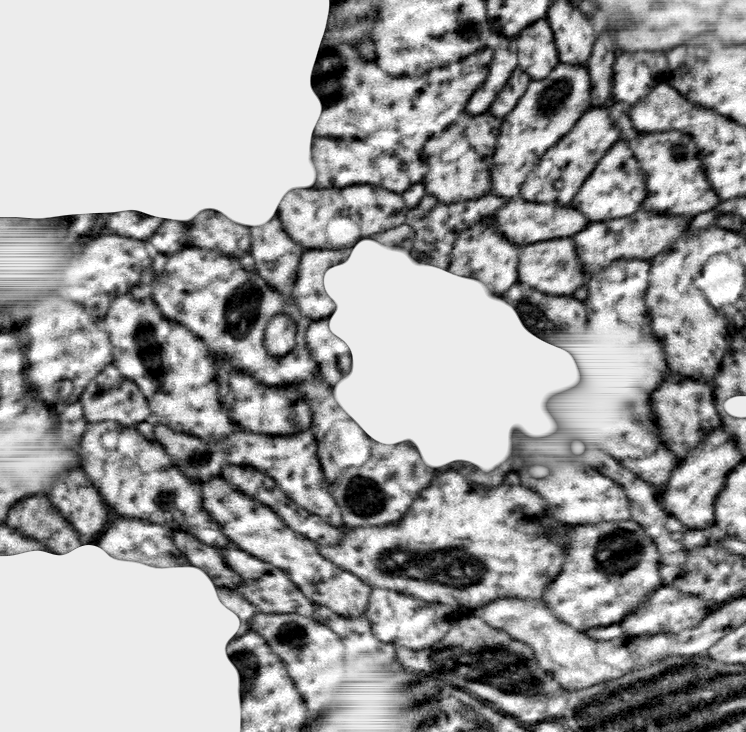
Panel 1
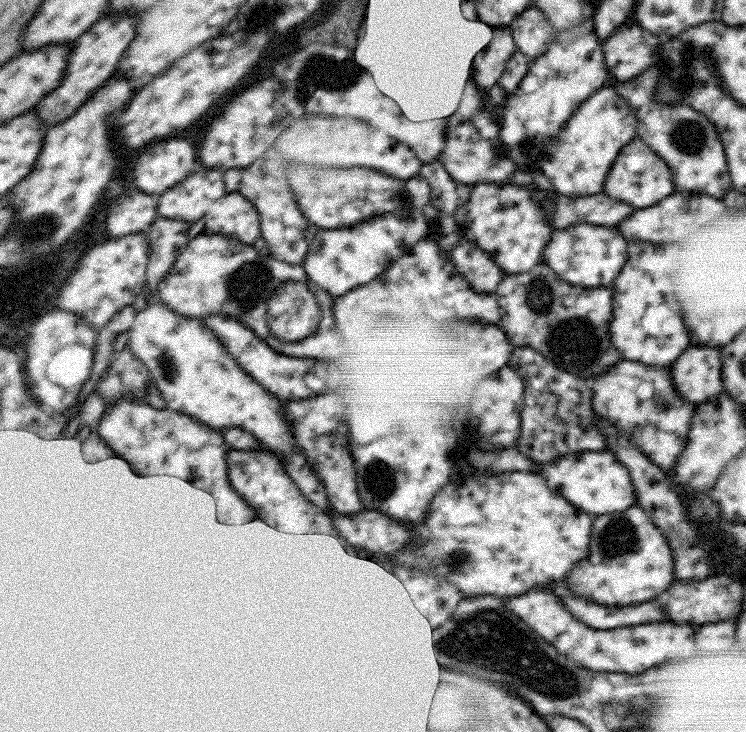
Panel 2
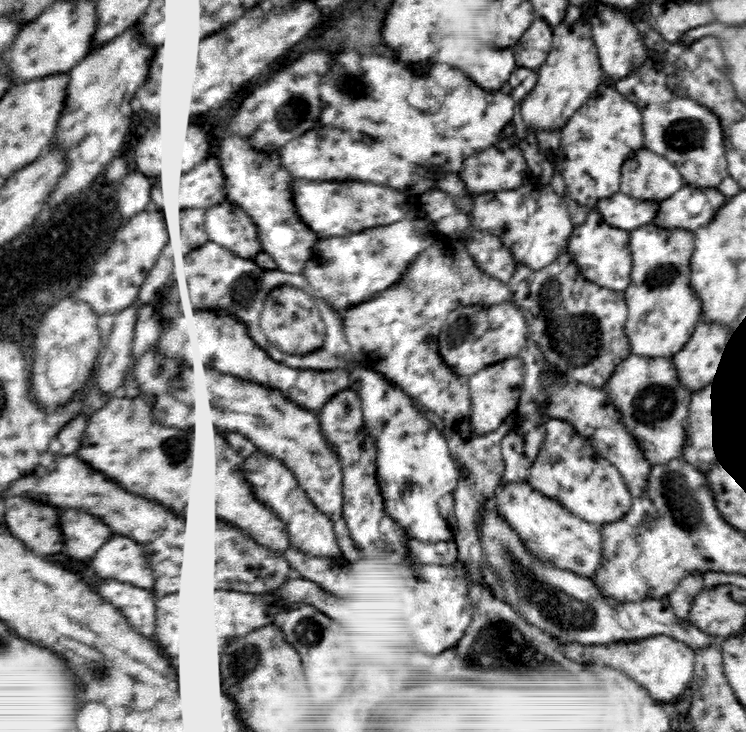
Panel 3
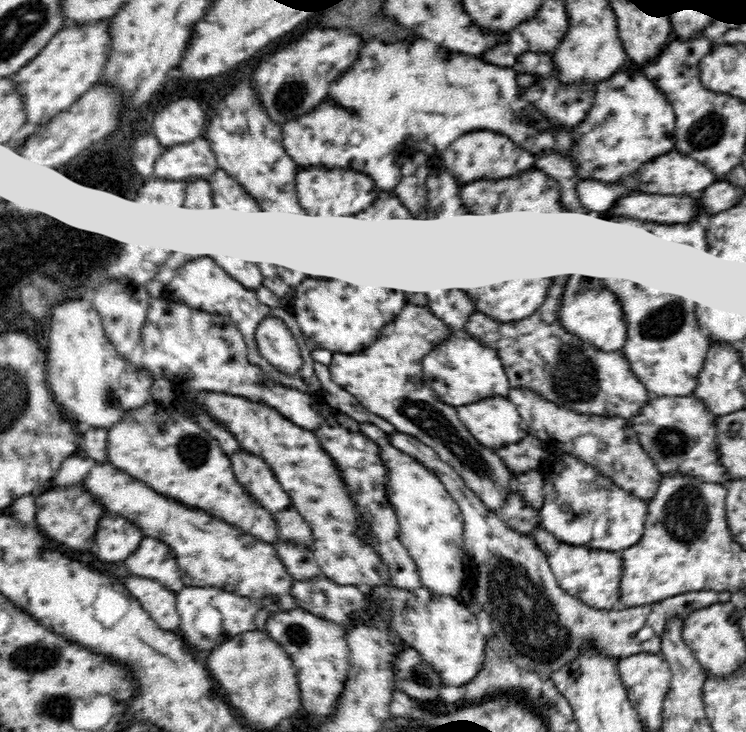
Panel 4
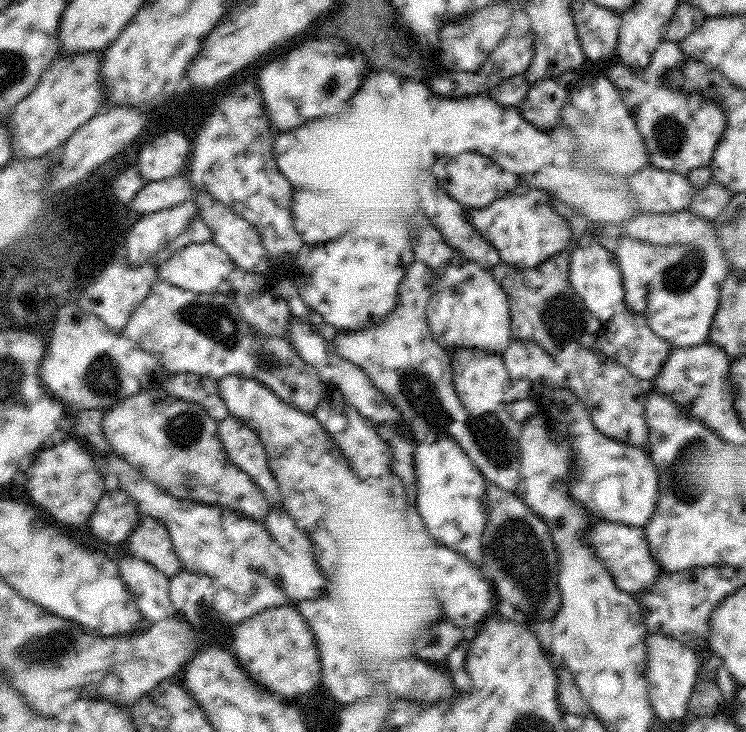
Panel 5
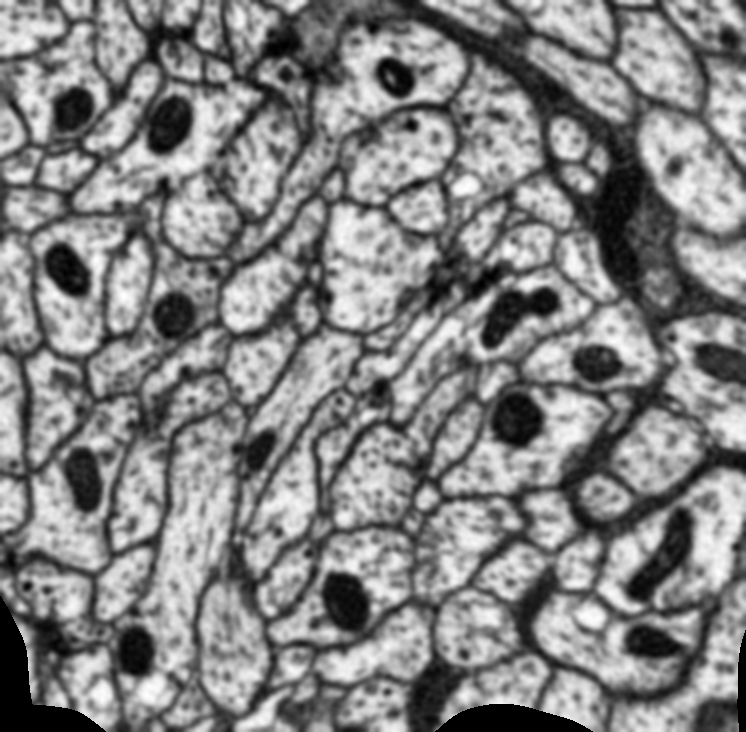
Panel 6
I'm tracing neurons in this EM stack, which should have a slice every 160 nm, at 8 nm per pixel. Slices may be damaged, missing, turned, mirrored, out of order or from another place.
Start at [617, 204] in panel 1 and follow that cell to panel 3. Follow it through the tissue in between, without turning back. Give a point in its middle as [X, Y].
[652, 177]

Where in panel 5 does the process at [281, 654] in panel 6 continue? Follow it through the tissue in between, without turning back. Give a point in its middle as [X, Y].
[436, 643]

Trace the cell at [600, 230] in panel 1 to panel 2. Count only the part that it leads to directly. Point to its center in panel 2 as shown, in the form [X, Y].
[675, 220]

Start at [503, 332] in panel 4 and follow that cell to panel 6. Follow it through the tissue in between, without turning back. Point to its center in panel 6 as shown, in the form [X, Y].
[185, 294]

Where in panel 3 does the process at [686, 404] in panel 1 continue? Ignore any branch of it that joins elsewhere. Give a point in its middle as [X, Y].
[702, 360]

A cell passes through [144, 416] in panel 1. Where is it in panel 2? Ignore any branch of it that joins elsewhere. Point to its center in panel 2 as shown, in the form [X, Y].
[128, 373]

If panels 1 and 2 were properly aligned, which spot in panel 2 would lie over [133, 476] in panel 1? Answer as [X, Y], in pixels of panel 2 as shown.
[147, 469]

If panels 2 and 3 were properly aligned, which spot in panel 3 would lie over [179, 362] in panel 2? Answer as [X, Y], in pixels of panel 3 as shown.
[164, 387]

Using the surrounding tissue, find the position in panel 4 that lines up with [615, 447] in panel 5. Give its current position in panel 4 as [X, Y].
[611, 482]

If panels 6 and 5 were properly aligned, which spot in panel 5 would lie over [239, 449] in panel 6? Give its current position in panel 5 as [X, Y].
[523, 445]

